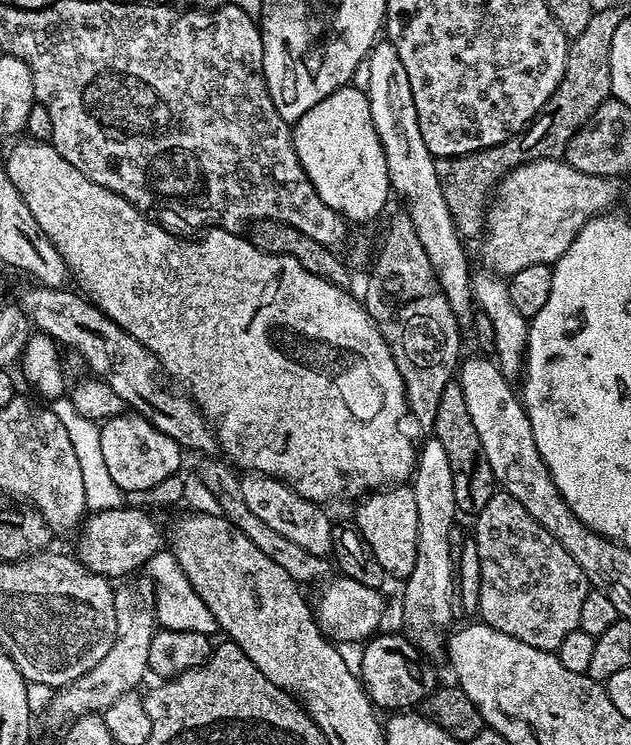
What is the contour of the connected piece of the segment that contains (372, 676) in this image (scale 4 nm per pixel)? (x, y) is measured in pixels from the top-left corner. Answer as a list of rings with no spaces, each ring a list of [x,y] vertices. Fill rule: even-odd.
[[[388,632],[385,636],[376,634],[371,637],[363,645],[364,653],[362,654],[361,670],[358,673],[361,684],[364,685],[366,694],[371,698],[373,704],[377,709],[384,710],[384,708],[392,708],[388,710],[412,710],[421,704],[421,702],[429,696],[432,692],[435,692],[438,687],[438,681],[436,681],[436,668],[431,659],[425,656],[407,635],[400,634],[395,636],[394,633]]]

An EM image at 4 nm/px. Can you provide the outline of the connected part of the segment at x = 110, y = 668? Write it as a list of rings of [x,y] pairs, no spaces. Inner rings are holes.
[[[144,574],[125,579],[115,585],[112,597],[116,619],[114,646],[110,646],[110,654],[106,654],[106,658],[102,658],[94,670],[82,674],[82,678],[64,685],[53,695],[46,709],[46,717],[52,724],[64,726],[79,716],[102,714],[113,702],[118,702],[122,694],[137,691],[141,687],[140,679],[148,672],[150,638],[158,628],[154,615],[155,592],[152,582]]]

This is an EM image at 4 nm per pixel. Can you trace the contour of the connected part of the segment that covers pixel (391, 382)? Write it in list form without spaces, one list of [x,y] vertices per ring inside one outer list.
[[[20,138],[8,152],[8,157],[2,160],[2,166],[14,182],[18,194],[30,206],[30,214],[34,214],[34,222],[50,238],[54,250],[62,254],[64,265],[68,267],[71,279],[77,280],[79,291],[87,296],[92,303],[103,310],[108,317],[122,330],[126,330],[164,367],[164,375],[169,381],[175,382],[192,401],[200,407],[200,413],[216,430],[216,438],[220,441],[223,455],[237,469],[245,473],[260,473],[276,477],[284,481],[302,498],[311,500],[316,505],[327,505],[327,500],[340,500],[343,496],[363,498],[369,492],[377,491],[385,486],[400,486],[416,471],[417,445],[400,429],[400,419],[405,419],[408,403],[404,393],[402,374],[398,374],[398,366],[394,362],[394,354],[390,346],[376,329],[376,324],[370,314],[364,309],[363,303],[356,300],[347,291],[347,287],[326,282],[326,278],[318,278],[318,274],[310,274],[293,256],[266,254],[253,246],[251,239],[243,235],[228,232],[225,228],[209,227],[208,233],[196,240],[183,240],[172,232],[167,232],[160,224],[147,220],[145,213],[136,208],[126,198],[98,186],[98,182],[90,182],[78,166],[70,166],[62,154],[50,142]]]

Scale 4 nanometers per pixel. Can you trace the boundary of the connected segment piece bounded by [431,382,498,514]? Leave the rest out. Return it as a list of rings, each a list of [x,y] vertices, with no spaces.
[[[453,382],[442,390],[442,398],[438,398],[438,414],[434,418],[431,431],[442,447],[446,449],[446,458],[450,461],[450,474],[454,474],[454,498],[457,509],[461,513],[475,514],[490,502],[490,498],[498,490],[494,470],[490,470],[490,462],[486,462],[486,454],[482,450],[482,442],[478,442],[478,430],[474,430],[474,422],[470,418],[470,410],[466,410],[466,398],[462,394],[459,383]]]

